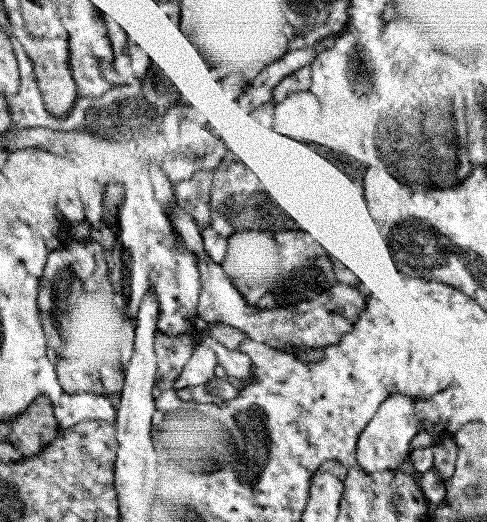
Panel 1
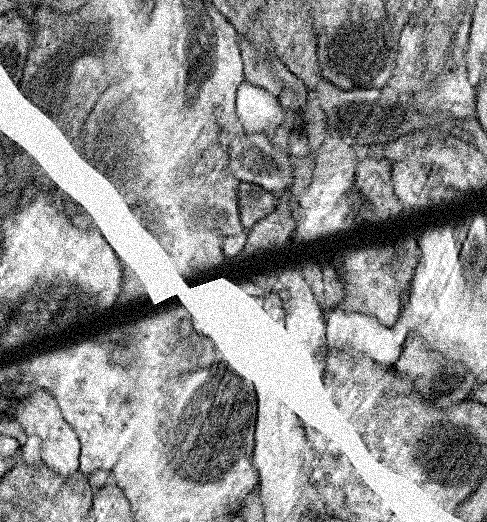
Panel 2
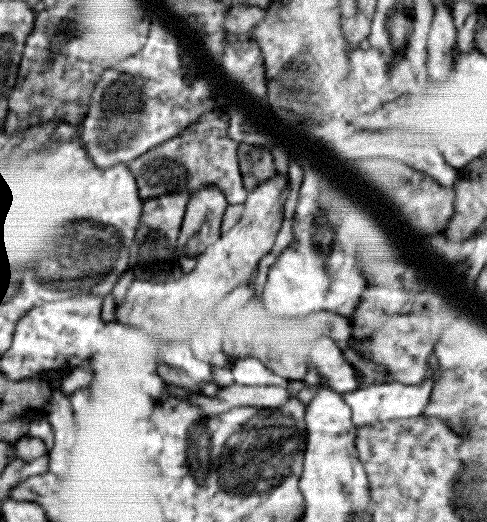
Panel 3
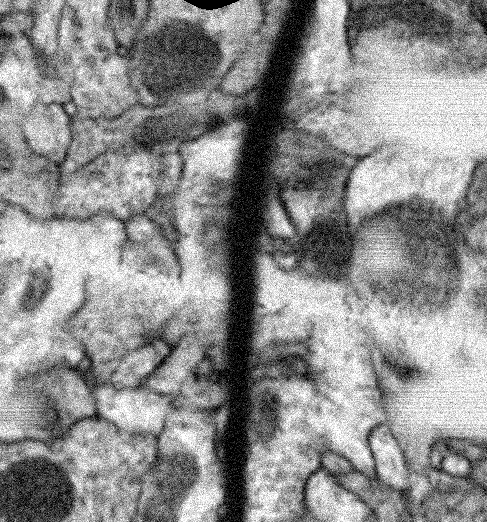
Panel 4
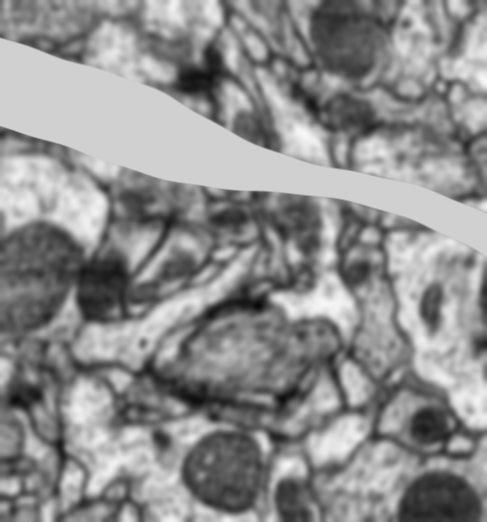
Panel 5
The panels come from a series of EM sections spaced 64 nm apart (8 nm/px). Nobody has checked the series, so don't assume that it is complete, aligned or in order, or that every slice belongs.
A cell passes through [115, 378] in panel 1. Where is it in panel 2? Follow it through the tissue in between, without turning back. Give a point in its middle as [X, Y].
[336, 291]

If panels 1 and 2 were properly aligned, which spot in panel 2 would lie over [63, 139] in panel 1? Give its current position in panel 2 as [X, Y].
[428, 134]

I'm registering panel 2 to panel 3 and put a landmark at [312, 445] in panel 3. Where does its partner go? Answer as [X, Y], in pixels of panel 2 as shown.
[261, 416]

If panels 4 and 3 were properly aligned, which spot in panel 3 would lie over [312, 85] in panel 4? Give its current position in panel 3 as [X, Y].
[173, 73]

